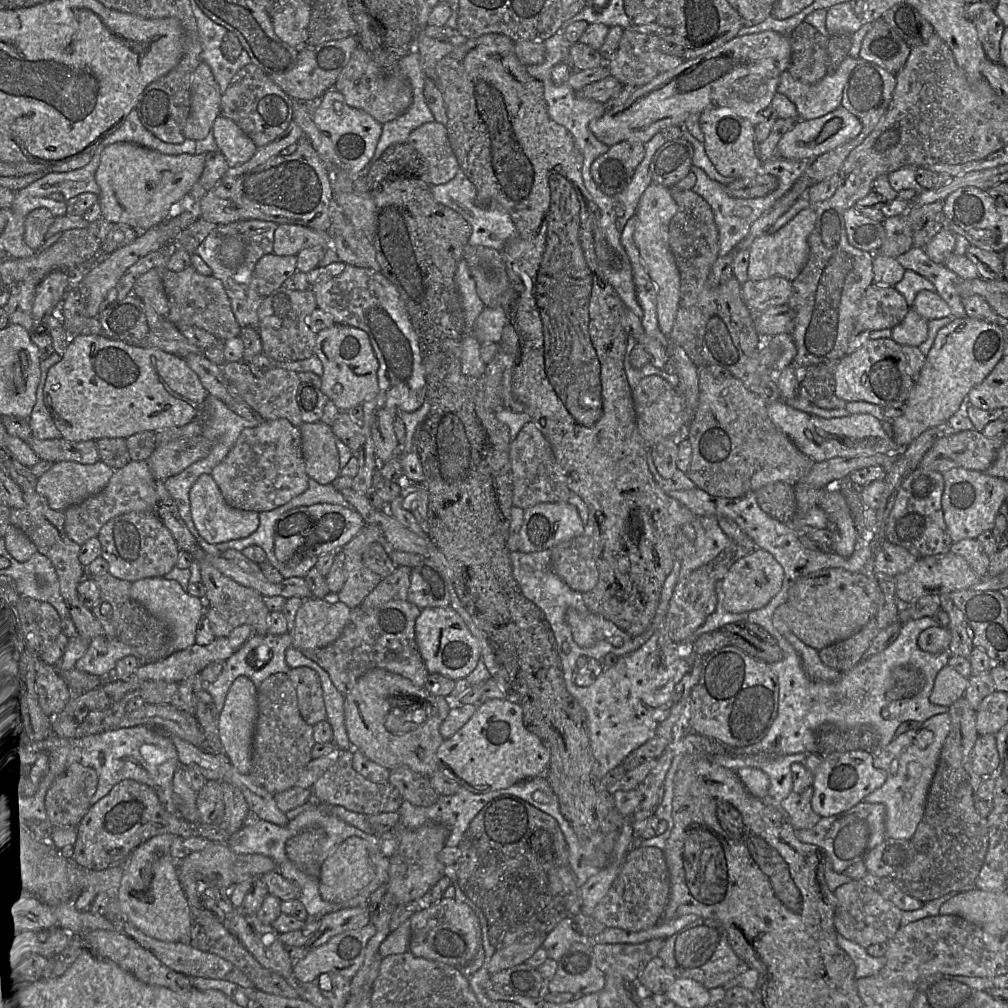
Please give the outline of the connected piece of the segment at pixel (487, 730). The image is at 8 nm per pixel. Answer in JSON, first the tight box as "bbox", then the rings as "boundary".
{"bbox":[436,699,550,793],"boundary":[[[507,699],[481,703],[468,722],[454,735],[444,739],[436,752],[439,768],[446,770],[461,786],[473,793],[502,790],[535,777],[546,777],[550,754],[541,739],[526,729],[521,706]]]}

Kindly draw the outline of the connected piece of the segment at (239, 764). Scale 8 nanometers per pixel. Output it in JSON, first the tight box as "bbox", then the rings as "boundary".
{"bbox":[218,676,258,775],"boundary":[[[239,676],[228,690],[218,719],[222,751],[235,769],[244,775],[248,775],[252,767],[252,739],[257,718],[257,691],[258,688],[248,677]]]}

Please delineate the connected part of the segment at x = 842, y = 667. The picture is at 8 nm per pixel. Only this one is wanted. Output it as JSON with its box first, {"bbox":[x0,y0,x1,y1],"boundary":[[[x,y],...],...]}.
{"bbox":[819,618,879,673],"boundary":[[[871,618],[853,636],[819,650],[819,657],[826,666],[845,673],[862,660],[879,631],[876,619]]]}

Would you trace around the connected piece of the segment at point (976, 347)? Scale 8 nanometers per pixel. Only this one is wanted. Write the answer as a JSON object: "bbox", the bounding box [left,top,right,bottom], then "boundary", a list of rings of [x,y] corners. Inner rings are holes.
{"bbox":[892,317,1004,447],"boundary":[[[965,317],[965,318],[955,318],[947,326],[943,327],[937,334],[934,345],[932,346],[929,354],[926,356],[926,363],[920,372],[919,380],[915,383],[910,396],[906,402],[906,412],[901,417],[895,419],[892,422],[893,426],[893,438],[895,442],[901,447],[908,447],[915,439],[917,439],[922,433],[930,428],[942,428],[944,427],[949,419],[959,410],[962,402],[967,399],[969,392],[975,386],[981,384],[986,377],[992,372],[995,366],[1004,357],[1004,328],[1002,324],[988,323],[975,318]]]}

